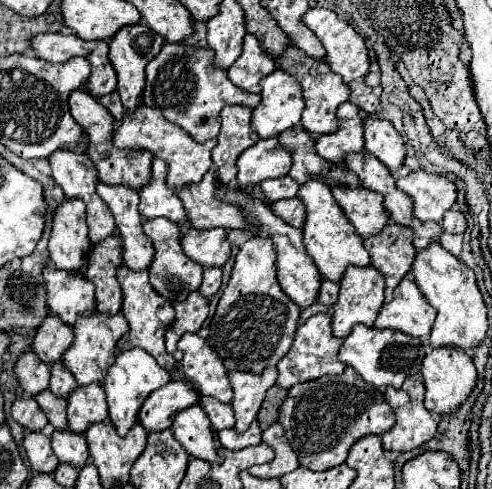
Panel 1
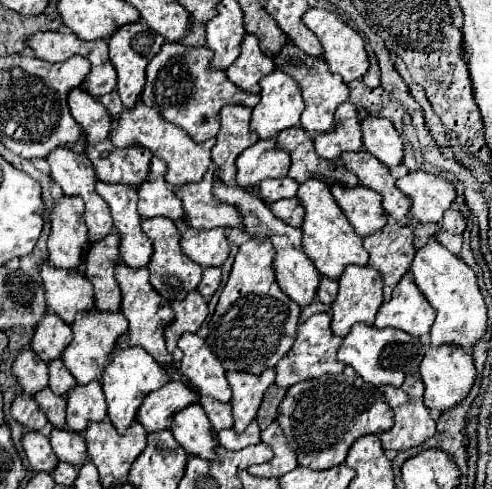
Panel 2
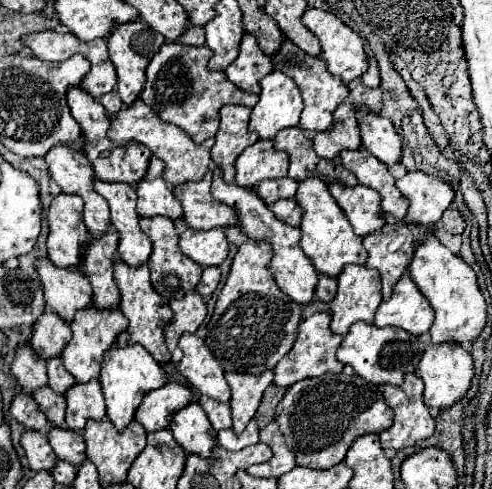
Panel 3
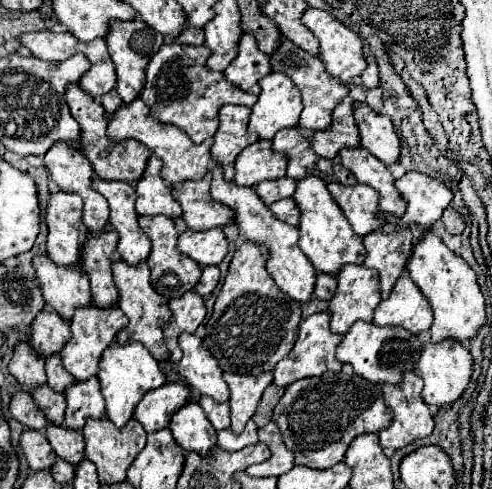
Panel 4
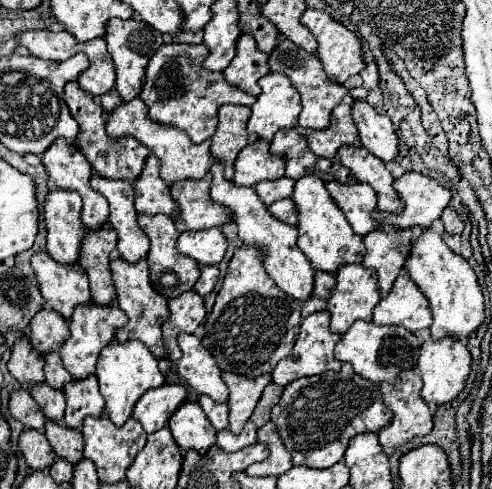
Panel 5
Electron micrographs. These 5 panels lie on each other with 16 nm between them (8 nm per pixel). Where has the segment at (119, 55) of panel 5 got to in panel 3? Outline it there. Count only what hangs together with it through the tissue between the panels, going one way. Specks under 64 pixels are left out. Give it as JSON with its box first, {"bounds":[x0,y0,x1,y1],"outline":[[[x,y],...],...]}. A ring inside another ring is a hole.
{"bounds":[108,22,164,106],"outline":[[[128,22],[128,24],[118,24],[114,28],[114,32],[108,36],[108,50],[110,50],[110,60],[116,68],[116,74],[118,74],[118,94],[124,102],[124,106],[132,106],[142,88],[144,88],[144,82],[146,82],[146,76],[144,76],[144,70],[148,66],[148,62],[152,60],[152,56],[160,50],[160,46],[164,44],[164,36],[152,32],[152,28],[148,28],[148,24],[144,22]]]}

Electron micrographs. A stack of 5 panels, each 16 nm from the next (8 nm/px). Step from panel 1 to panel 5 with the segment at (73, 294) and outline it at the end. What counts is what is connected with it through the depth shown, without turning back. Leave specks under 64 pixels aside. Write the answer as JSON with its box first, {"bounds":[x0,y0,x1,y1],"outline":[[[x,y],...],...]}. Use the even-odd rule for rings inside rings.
{"bounds":[32,252,90,320],"outline":[[[38,252],[32,258],[32,268],[46,306],[56,310],[62,318],[70,320],[76,306],[90,302],[88,276],[78,264],[62,266],[52,262],[46,252]]]}

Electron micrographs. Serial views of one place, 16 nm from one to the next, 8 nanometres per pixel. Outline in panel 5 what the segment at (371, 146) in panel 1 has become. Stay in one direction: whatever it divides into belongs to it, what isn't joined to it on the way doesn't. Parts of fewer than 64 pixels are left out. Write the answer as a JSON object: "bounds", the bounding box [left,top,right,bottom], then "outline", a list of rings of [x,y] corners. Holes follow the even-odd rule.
{"bounds":[352,102,398,164],"outline":[[[354,102],[352,106],[352,118],[356,120],[360,144],[378,156],[382,162],[390,164],[398,156],[398,136],[394,132],[394,126],[388,116],[378,114],[370,104],[366,102]]]}

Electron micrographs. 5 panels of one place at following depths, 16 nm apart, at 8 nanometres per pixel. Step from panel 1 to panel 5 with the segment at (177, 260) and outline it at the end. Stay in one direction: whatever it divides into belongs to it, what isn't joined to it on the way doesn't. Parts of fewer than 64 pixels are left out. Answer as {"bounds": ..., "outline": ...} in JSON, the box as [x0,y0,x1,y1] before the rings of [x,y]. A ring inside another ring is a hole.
{"bounds":[138,216,200,298],"outline":[[[138,216],[140,228],[150,238],[150,252],[148,252],[148,266],[150,266],[150,280],[156,292],[160,292],[166,298],[178,298],[180,294],[194,288],[196,280],[200,278],[200,266],[196,260],[180,254],[176,250],[176,224],[168,216]]]}

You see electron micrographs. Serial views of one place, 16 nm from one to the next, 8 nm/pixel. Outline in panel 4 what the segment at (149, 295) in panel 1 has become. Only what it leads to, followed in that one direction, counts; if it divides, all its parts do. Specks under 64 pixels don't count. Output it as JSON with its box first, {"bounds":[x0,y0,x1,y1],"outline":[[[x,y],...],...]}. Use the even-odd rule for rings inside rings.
{"bounds":[112,260,170,360],"outline":[[[116,260],[112,264],[112,270],[114,270],[114,282],[118,286],[118,292],[120,292],[120,310],[128,316],[128,326],[118,332],[118,338],[116,342],[120,346],[128,344],[128,342],[140,342],[148,348],[148,352],[156,358],[156,360],[170,360],[168,356],[168,348],[164,344],[164,338],[162,338],[162,326],[170,320],[170,308],[168,308],[168,300],[164,296],[160,296],[152,284],[150,284],[150,272],[148,272],[148,266],[146,262],[138,264],[138,266],[130,266],[126,264],[124,260]]]}

